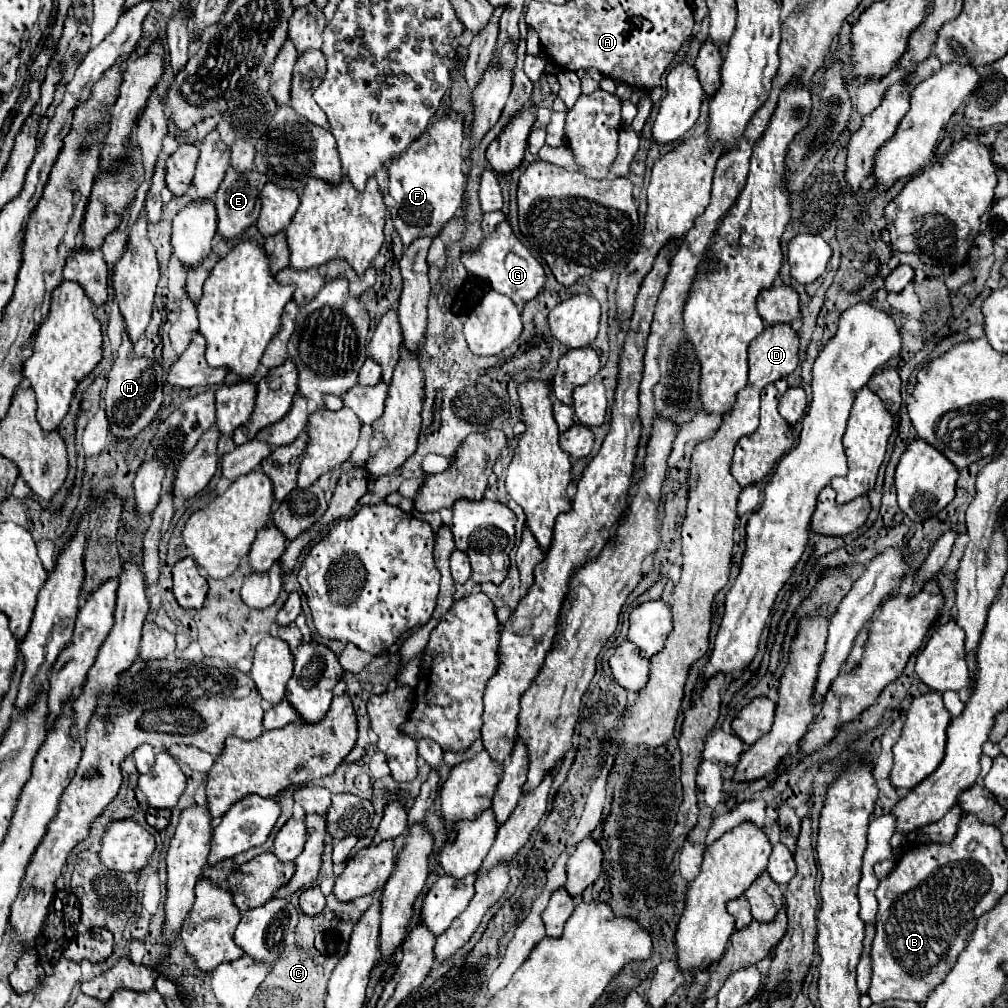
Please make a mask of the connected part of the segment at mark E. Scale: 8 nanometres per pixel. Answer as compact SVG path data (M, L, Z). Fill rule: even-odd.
M235 168L227 170L223 182L219 184L219 190L215 192L215 208L217 208L217 216L219 216L217 228L223 238L233 240L233 238L241 236L241 232L245 232L251 224L257 222L259 212L261 212L259 194L261 194L265 182L267 182L267 176L257 172L255 168L247 170L247 172L237 172Z

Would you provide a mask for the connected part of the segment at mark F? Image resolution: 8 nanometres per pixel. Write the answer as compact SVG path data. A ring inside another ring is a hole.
M459 112L445 114L439 122L429 126L411 146L401 152L399 156L391 158L389 164L389 194L395 198L395 206L391 208L391 220L403 240L403 246L409 246L417 236L433 236L437 230L441 230L459 210L463 202L463 190L465 190L465 174L463 174L463 158L461 158L461 146L463 146L463 116Z

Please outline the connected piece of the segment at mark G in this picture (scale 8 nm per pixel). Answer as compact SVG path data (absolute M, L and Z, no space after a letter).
M501 222L493 234L489 234L487 238L483 238L483 242L479 244L479 248L475 252L465 252L461 254L461 262L463 266L487 280L491 284L493 290L497 290L499 294L509 296L517 306L533 300L545 286L545 272L543 266L537 262L537 258L519 242L519 238L513 234L509 222Z

